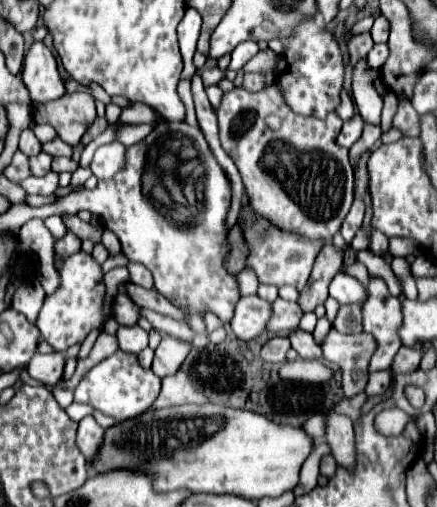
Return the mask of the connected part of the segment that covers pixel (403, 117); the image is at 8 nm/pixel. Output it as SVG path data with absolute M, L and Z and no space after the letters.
M399 101L399 109L393 117L393 127L403 133L403 137L419 135L419 115L409 101Z

